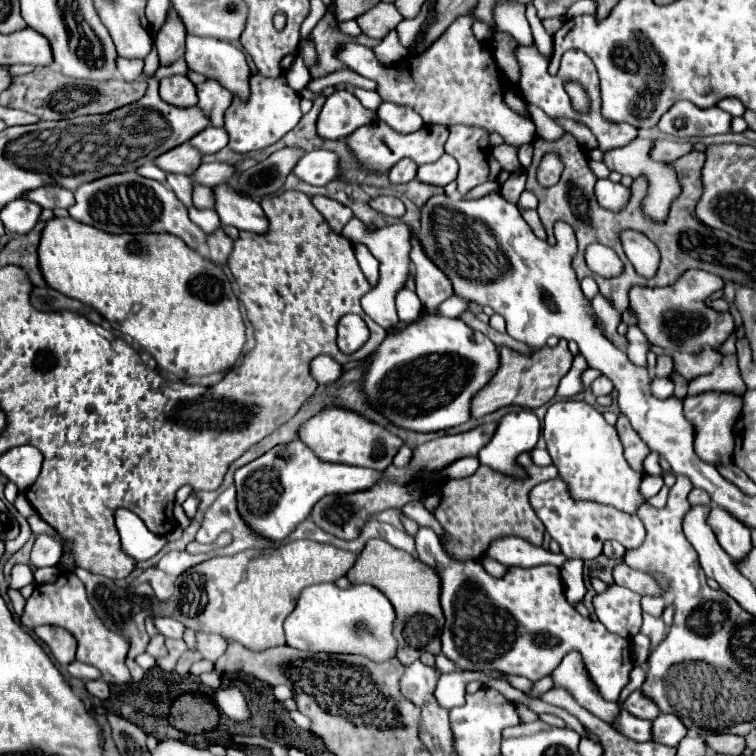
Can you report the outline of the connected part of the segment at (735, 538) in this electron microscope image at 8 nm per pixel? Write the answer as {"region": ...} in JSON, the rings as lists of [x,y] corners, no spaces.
{"region":[[[713,506],[709,514],[709,524],[717,536],[719,546],[735,560],[741,562],[751,552],[751,530],[739,520],[729,516],[723,508]]]}

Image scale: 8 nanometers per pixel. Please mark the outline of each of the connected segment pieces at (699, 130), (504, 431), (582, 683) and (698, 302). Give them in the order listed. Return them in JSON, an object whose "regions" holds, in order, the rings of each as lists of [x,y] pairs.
{"regions":[[[[677,102],[669,112],[661,116],[657,128],[677,138],[713,136],[713,134],[729,132],[731,118],[733,116],[729,116],[717,106],[703,110],[691,102]]],[[[533,412],[505,414],[491,442],[479,450],[481,464],[513,478],[525,478],[525,470],[517,468],[517,456],[535,448],[539,432],[541,424]]],[[[569,652],[551,676],[555,680],[555,686],[569,690],[585,710],[609,724],[615,724],[617,716],[621,714],[621,706],[619,702],[607,702],[601,698],[589,672],[585,672],[585,664],[579,652]]],[[[689,270],[679,276],[679,280],[671,286],[663,288],[645,288],[631,286],[629,290],[629,308],[637,316],[637,326],[645,332],[649,342],[661,346],[669,352],[687,352],[701,354],[705,346],[719,350],[721,344],[735,330],[733,316],[729,312],[713,310],[707,300],[713,292],[723,288],[723,280],[709,272]]]]}

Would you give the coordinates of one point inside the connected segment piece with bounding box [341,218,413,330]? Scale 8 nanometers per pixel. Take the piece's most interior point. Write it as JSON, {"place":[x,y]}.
{"place":[390,245]}

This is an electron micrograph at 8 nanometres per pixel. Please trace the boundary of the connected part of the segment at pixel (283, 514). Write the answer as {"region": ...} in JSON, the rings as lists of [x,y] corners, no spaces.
{"region":[[[301,442],[279,444],[261,458],[245,464],[235,472],[237,488],[237,510],[253,532],[265,536],[265,540],[285,540],[299,522],[303,522],[313,506],[329,494],[361,492],[373,488],[377,480],[383,480],[385,472],[373,472],[371,468],[353,468],[345,464],[329,464],[317,460],[317,456]]]}

